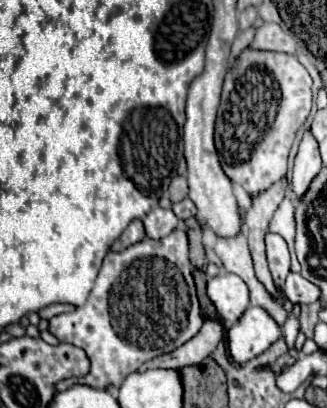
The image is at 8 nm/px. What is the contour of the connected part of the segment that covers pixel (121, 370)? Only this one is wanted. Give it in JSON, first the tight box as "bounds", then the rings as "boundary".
{"bounds":[48,229,204,391],"boundary":[[[174,229],[170,235],[152,241],[142,239],[140,243],[134,243],[132,247],[126,247],[120,253],[108,251],[102,263],[102,269],[98,273],[96,285],[90,291],[88,303],[84,307],[78,307],[72,313],[56,315],[48,321],[48,331],[62,343],[72,343],[74,347],[80,347],[86,351],[90,359],[90,371],[88,375],[82,375],[80,379],[62,379],[56,383],[56,391],[64,391],[76,383],[90,385],[96,389],[118,389],[122,381],[138,371],[148,359],[154,359],[158,355],[170,353],[190,341],[202,327],[204,313],[200,309],[196,287],[192,279],[192,263],[188,261],[188,239],[186,231]]]}

